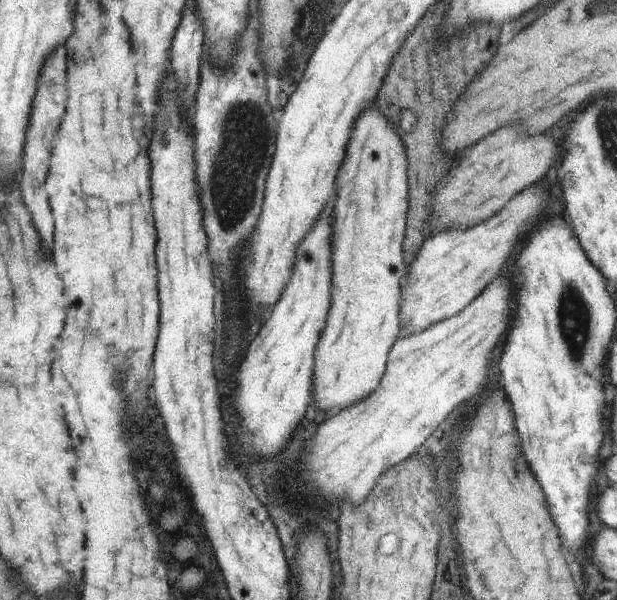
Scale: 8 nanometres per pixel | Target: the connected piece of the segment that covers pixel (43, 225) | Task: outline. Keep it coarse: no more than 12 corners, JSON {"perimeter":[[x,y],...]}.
{"perimeter":[[65,48],[47,58],[33,100],[21,200],[53,246],[43,182],[67,102]]}

